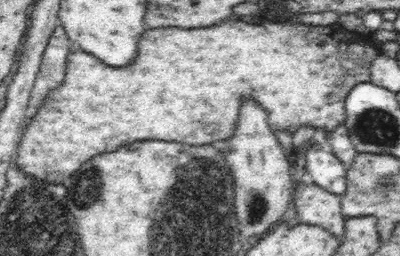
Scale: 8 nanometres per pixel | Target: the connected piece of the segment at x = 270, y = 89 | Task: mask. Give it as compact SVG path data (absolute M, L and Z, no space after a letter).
M227 20L221 24L204 29L182 29L179 27L146 29L138 40L138 51L134 61L122 67L107 66L105 63L99 61L97 57L76 47L68 54L66 64L67 74L65 74L63 82L44 98L42 105L38 108L36 116L27 122L23 128L23 134L21 135L16 150L17 168L21 172L28 174L28 176L32 176L32 178L39 178L39 180L45 180L45 182L51 182L51 184L63 184L63 182L65 182L67 178L71 178L87 160L91 160L91 158L99 154L105 154L105 152L114 152L135 141L163 140L167 142L182 142L183 144L201 144L206 146L207 144L221 144L229 137L233 136L242 100L246 98L255 99L263 110L269 112L268 122L273 131L294 131L300 126L307 125L313 126L315 129L323 128L326 133L331 132L336 126L343 124L345 120L345 99L349 91L360 82L370 81L371 61L377 55L381 55L381 43L373 45L369 43L369 40L365 41L365 44L361 46L359 44L350 43L349 38L352 37L353 40L353 36L355 35L357 34L343 29L339 23L323 27L287 21L276 21L274 23L265 21L256 26L241 20Z

